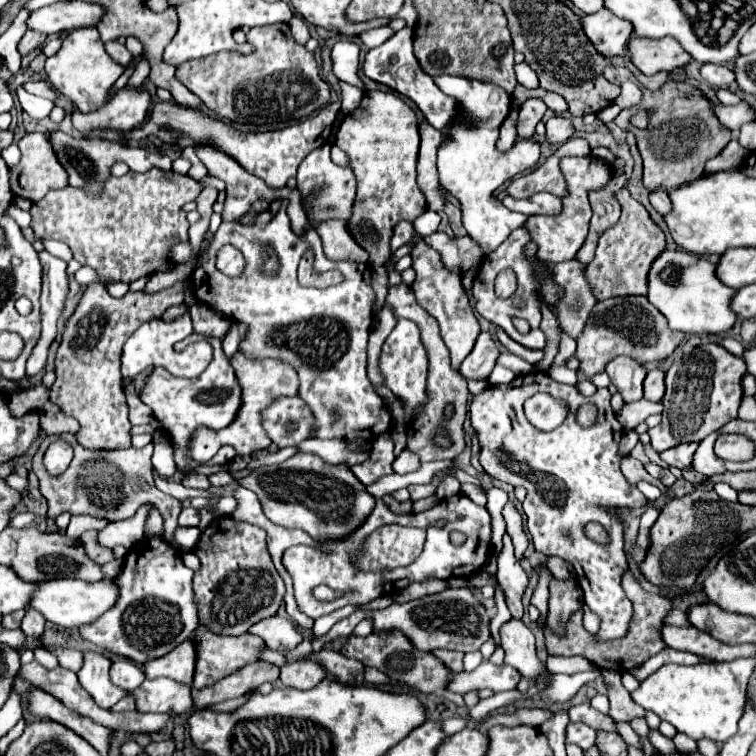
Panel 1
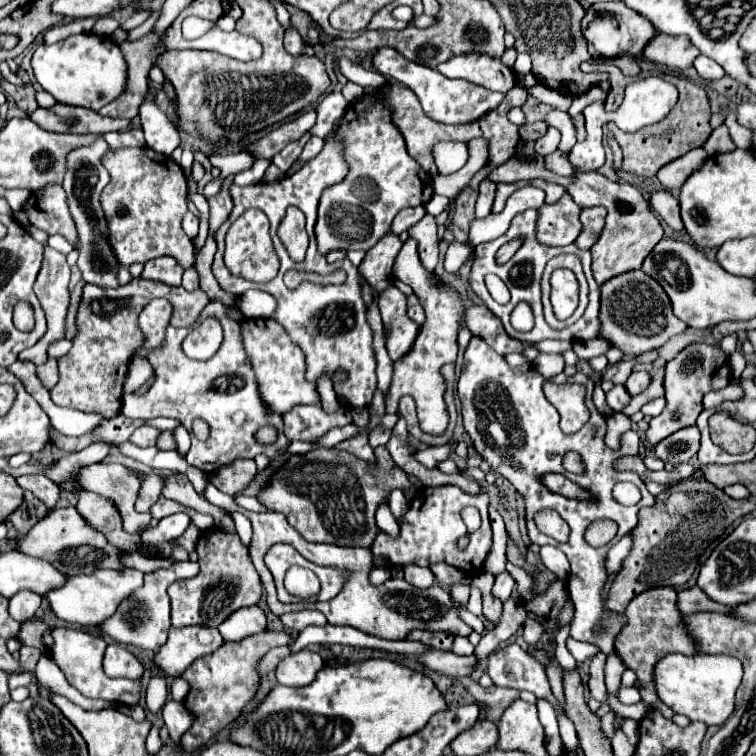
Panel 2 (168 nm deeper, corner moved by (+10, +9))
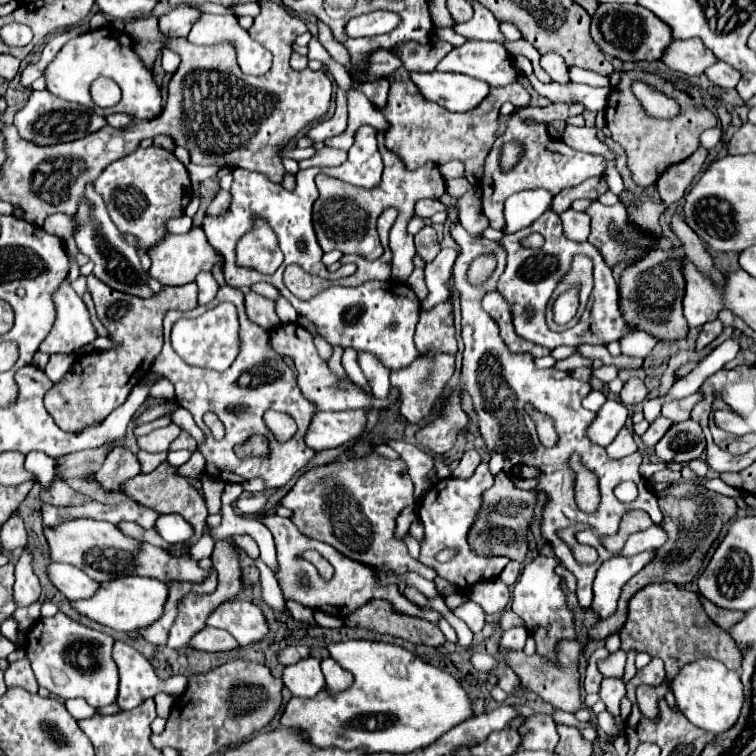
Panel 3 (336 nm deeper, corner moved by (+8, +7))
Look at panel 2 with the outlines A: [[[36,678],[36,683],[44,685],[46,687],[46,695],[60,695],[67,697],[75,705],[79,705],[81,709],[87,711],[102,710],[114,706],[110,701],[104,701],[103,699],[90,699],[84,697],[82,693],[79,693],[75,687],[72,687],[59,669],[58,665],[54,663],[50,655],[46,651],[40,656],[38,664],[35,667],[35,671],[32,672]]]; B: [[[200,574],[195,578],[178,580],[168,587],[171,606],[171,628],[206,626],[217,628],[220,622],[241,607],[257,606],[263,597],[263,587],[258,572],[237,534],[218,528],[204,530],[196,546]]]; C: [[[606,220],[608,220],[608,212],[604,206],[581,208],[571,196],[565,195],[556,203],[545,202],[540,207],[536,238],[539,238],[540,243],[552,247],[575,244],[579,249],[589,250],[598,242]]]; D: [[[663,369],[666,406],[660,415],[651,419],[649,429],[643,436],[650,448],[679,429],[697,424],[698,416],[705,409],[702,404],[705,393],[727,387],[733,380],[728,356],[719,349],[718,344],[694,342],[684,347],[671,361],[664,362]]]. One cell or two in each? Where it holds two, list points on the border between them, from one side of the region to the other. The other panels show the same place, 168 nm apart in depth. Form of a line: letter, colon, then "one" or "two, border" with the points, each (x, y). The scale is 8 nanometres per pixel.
A: one
B: one
C: two, border (581, 208), (578, 218), (582, 228), (575, 238), (575, 243)
D: one

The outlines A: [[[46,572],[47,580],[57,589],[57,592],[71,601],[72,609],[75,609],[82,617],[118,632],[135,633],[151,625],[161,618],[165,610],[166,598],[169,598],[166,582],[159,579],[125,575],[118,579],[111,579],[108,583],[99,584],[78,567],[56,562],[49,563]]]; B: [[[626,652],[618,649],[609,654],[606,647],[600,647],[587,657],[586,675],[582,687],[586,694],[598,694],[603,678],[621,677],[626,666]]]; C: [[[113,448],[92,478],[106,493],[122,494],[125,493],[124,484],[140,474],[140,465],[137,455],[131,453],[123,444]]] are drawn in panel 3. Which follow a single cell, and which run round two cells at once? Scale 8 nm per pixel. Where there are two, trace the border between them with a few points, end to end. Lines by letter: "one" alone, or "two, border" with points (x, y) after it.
A: two, border (99, 584), (89, 597), (77, 598), (71, 602)
B: two, border (609, 654), (602, 657), (596, 663), (597, 670), (603, 677)
C: one

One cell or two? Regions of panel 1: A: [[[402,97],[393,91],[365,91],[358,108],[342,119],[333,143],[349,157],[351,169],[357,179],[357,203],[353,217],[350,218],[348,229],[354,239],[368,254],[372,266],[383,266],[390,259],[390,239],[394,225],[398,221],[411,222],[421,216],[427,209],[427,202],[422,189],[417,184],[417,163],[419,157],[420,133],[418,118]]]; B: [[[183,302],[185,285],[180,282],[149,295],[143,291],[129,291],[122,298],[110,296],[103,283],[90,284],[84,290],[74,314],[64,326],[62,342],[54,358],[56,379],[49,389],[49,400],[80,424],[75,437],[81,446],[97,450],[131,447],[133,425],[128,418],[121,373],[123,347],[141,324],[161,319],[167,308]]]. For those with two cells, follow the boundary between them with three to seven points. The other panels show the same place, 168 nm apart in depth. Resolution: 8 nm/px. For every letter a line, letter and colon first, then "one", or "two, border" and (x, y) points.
A: one
B: one

